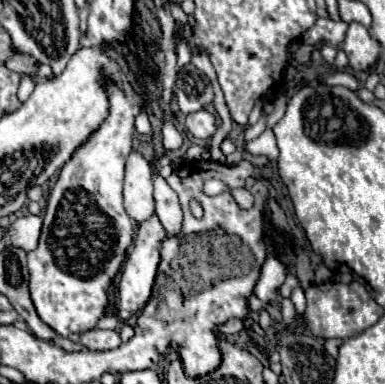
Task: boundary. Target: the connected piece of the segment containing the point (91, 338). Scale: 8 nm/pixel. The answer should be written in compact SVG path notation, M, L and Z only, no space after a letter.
M87 330L79 336L79 344L87 350L113 350L121 346L121 338L115 330Z

